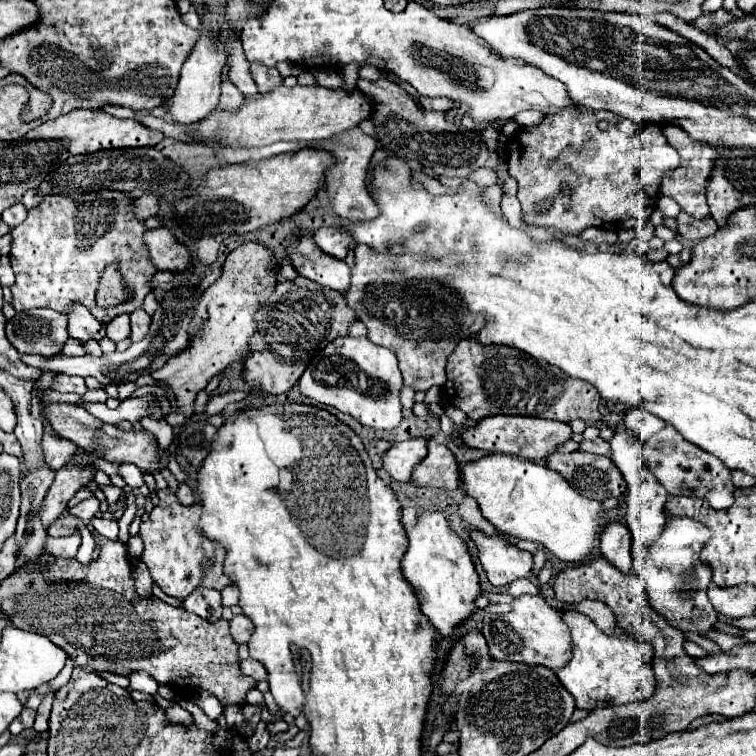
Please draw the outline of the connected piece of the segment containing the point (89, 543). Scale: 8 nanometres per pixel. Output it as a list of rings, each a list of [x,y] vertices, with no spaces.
[[[78,518],[77,521],[78,524],[80,524],[78,526],[78,531],[80,532],[82,541],[75,559],[79,560],[80,562],[91,562],[91,556],[94,548],[96,547],[94,538],[89,529],[83,525],[84,523],[82,520]]]

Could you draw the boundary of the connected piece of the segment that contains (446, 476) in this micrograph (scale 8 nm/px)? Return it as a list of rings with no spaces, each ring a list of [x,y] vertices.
[[[428,440],[428,456],[414,470],[414,482],[418,486],[436,486],[454,490],[458,486],[460,474],[452,452],[438,440]]]

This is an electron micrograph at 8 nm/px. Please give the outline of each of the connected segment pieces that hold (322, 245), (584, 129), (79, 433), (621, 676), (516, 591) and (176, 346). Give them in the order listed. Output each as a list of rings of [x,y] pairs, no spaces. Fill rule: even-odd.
[[[318,228],[314,234],[312,234],[316,246],[328,254],[328,256],[334,256],[338,260],[344,260],[346,252],[350,250],[350,236],[346,236],[346,232],[342,232],[340,228]]]
[[[582,106],[562,108],[554,114],[546,114],[540,124],[522,128],[508,140],[508,172],[518,182],[518,200],[522,204],[524,220],[536,226],[554,226],[560,232],[578,234],[590,226],[606,226],[612,230],[618,228],[636,228],[646,220],[646,192],[644,182],[638,176],[640,162],[660,162],[658,168],[676,168],[680,162],[678,152],[668,144],[658,126],[638,126],[628,118],[616,116],[604,110],[590,110]],[[598,124],[608,124],[608,130],[600,130]],[[568,184],[572,188],[570,196],[562,196],[560,188]],[[544,194],[552,200],[552,206],[544,212],[536,212],[536,202],[544,200]]]
[[[44,404],[46,420],[52,424],[52,428],[62,436],[72,440],[76,446],[84,448],[86,452],[98,452],[108,462],[132,462],[142,472],[154,472],[160,470],[160,452],[156,448],[156,440],[150,432],[122,432],[110,424],[104,424],[100,420],[94,420],[90,412],[86,412],[82,406],[74,404]]]
[[[576,610],[562,612],[562,620],[572,636],[572,658],[564,668],[556,670],[556,676],[574,696],[576,708],[592,712],[604,706],[630,704],[632,698],[650,698],[654,694],[654,648],[650,648],[650,644],[626,634],[606,634],[596,628],[588,616]]]
[[[523,578],[511,583],[508,586],[507,593],[514,597],[518,597],[522,594],[531,594],[531,595],[538,594],[537,587],[527,578]]]
[[[176,286],[172,290],[166,290],[162,300],[158,302],[158,310],[152,316],[152,324],[148,334],[144,336],[144,340],[130,344],[128,350],[124,352],[112,352],[112,354],[102,354],[102,356],[78,356],[78,358],[68,358],[68,356],[52,356],[52,358],[44,358],[44,356],[22,356],[22,362],[40,368],[44,372],[64,372],[64,374],[76,374],[76,376],[94,376],[100,384],[108,386],[108,384],[126,384],[126,382],[134,382],[138,376],[142,374],[150,374],[158,368],[162,368],[170,358],[182,354],[188,344],[190,344],[190,322],[194,320],[194,312],[198,306],[202,292],[198,286]]]

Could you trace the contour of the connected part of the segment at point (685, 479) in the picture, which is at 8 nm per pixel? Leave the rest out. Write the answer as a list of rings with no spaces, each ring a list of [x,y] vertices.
[[[666,426],[660,432],[656,432],[654,436],[650,436],[650,440],[646,440],[642,444],[642,450],[644,450],[644,460],[646,460],[648,468],[658,478],[658,482],[666,488],[668,494],[672,494],[672,496],[694,494],[694,496],[708,500],[708,504],[712,508],[728,508],[734,502],[732,494],[734,494],[736,486],[732,482],[730,468],[726,468],[726,464],[722,464],[722,460],[718,460],[716,456],[710,456],[696,444],[682,440],[682,436],[678,436],[678,432],[674,432],[674,428]]]

